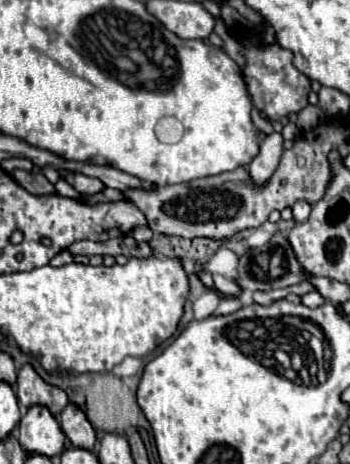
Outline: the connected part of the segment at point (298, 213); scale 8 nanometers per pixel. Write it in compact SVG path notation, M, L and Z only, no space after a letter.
M299 201L299 203L293 205L293 221L295 221L295 223L303 223L303 221L307 221L309 213L311 213L311 205L309 205L309 203Z

